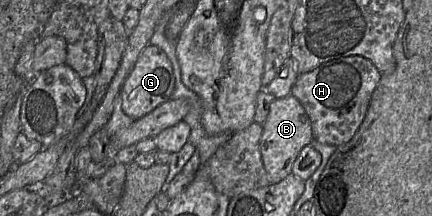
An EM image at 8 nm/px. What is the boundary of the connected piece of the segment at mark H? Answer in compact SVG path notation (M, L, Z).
M349 56L325 62L312 71L299 74L291 95L304 107L312 128L313 139L339 147L357 132L366 115L372 94L382 74L362 56Z

